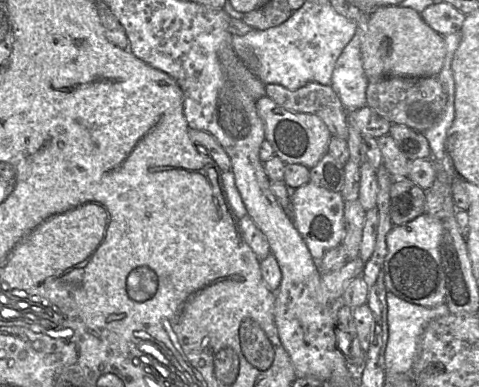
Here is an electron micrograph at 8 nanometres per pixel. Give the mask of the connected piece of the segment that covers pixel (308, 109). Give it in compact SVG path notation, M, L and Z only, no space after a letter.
M311 82L297 90L289 90L279 84L265 85L266 95L279 106L294 113L307 113L318 116L327 126L332 136L347 140L348 132L348 112L343 107L337 93L332 85L323 85Z

